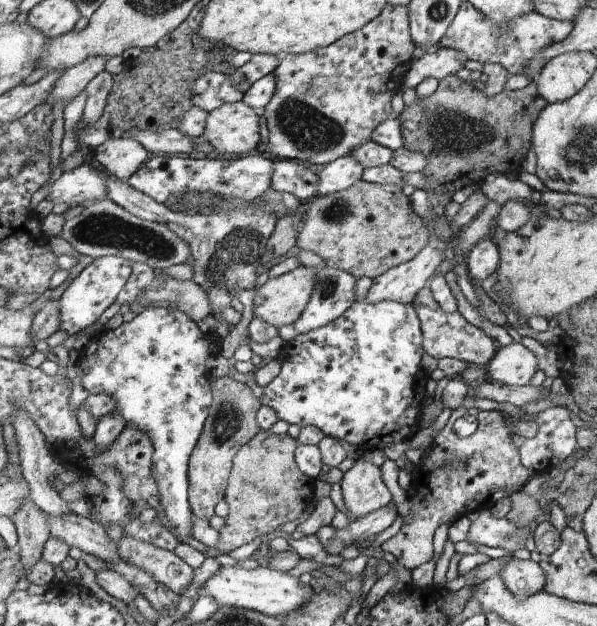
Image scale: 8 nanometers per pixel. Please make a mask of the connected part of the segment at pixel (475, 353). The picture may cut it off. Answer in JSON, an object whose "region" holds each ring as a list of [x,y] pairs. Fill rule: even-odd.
{"region":[[[429,284],[418,293],[414,306],[415,311],[419,314],[419,319],[422,321],[425,351],[431,357],[436,360],[454,357],[455,359],[469,361],[472,365],[478,364],[484,368],[493,361],[495,354],[498,352],[495,339],[487,335],[481,327],[469,323],[458,310],[453,312],[443,311],[439,303],[433,299]]]}

